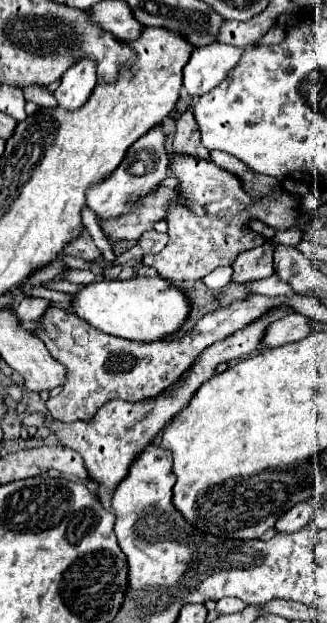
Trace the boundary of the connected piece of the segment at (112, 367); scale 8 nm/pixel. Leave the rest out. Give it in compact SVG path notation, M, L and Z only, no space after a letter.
M250 295L242 301L234 301L232 305L220 307L214 313L198 319L196 327L186 333L182 339L166 339L166 341L126 341L114 335L106 335L86 321L82 321L74 313L66 313L62 309L50 307L44 315L42 331L36 335L46 343L50 355L66 367L66 381L62 385L62 393L50 397L46 407L56 421L74 423L74 421L92 421L94 413L110 399L124 401L144 401L160 395L164 389L174 385L178 377L194 363L194 359L216 341L222 341L236 331L248 327L260 317L268 315L274 309L290 307L288 297L266 297L266 295Z

